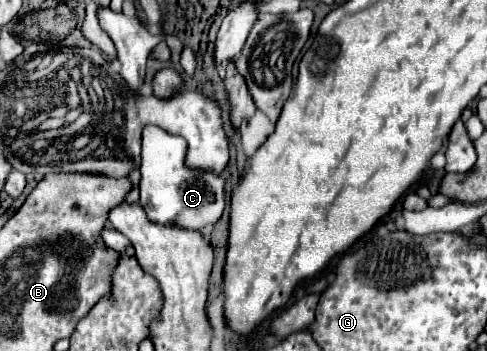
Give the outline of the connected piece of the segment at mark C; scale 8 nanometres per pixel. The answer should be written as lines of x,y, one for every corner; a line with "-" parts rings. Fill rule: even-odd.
148,125
142,133
142,165
140,165
140,203
154,223
174,223
186,229
202,229
220,219
226,207
224,179
214,173
190,171
184,165
186,143
160,127

